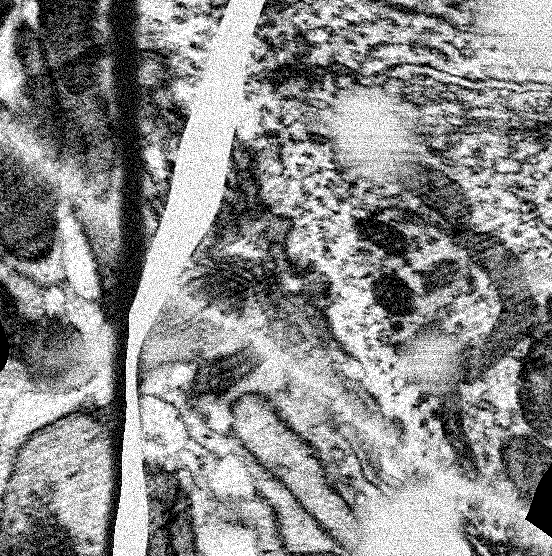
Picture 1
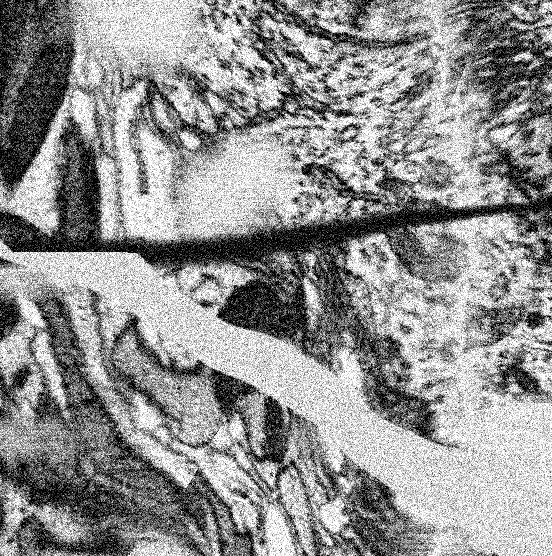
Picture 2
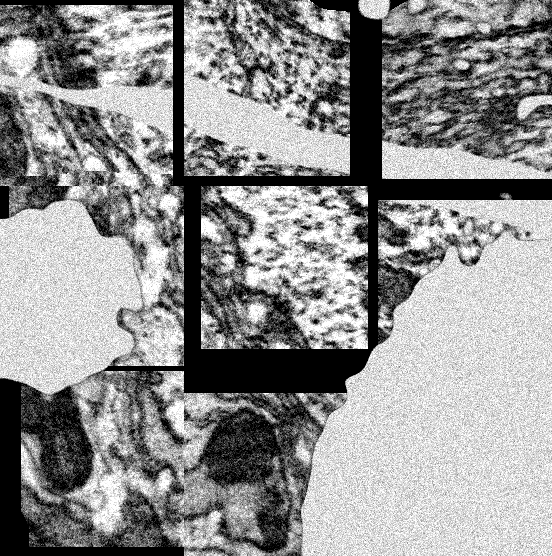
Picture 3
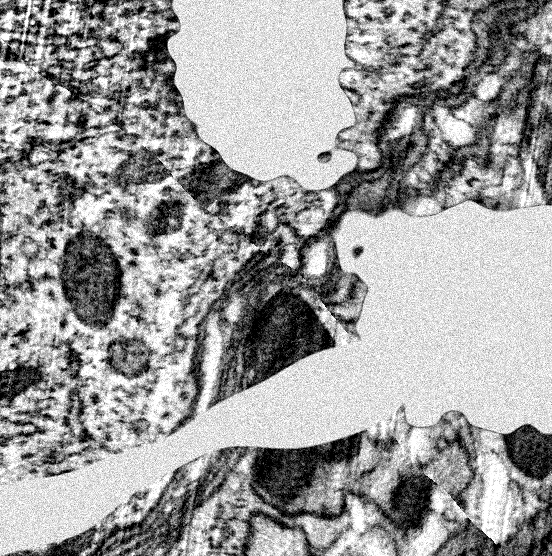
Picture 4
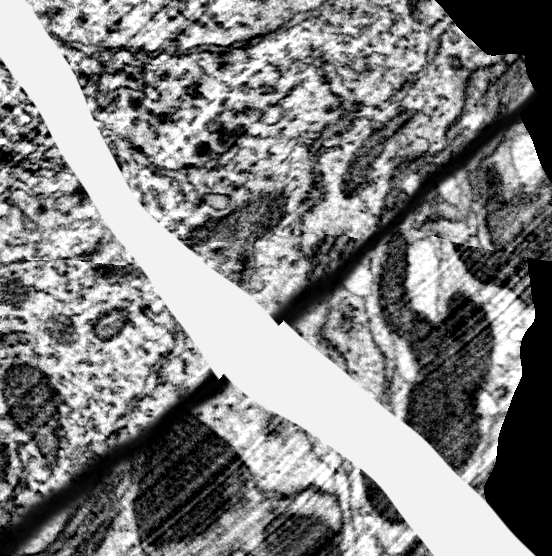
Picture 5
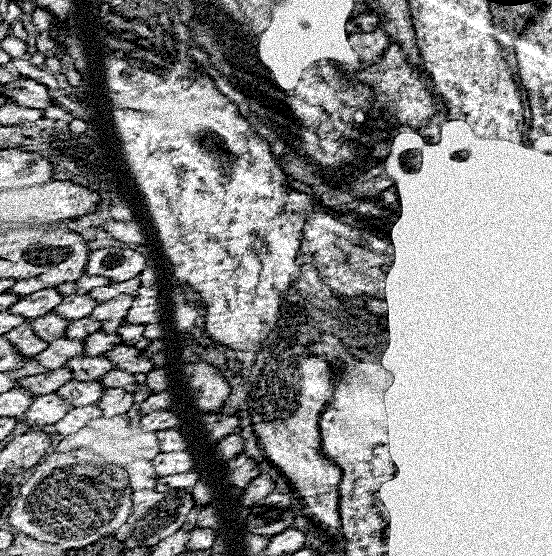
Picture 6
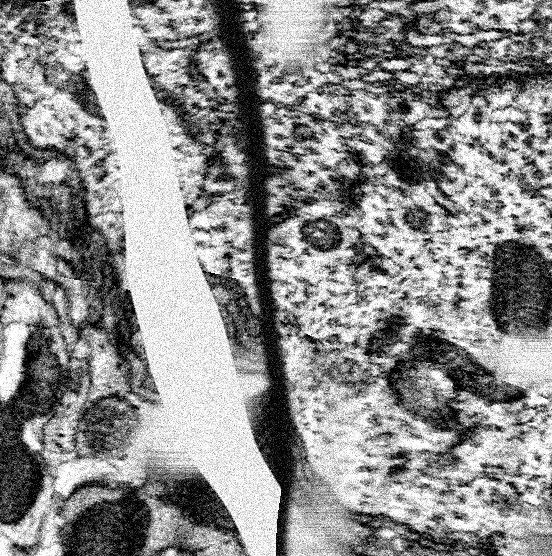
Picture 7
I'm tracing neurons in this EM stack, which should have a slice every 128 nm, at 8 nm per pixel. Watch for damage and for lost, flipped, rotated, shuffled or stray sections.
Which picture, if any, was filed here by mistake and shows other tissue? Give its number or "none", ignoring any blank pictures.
6

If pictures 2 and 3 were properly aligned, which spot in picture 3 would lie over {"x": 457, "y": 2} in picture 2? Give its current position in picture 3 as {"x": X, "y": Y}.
{"x": 426, "y": 35}

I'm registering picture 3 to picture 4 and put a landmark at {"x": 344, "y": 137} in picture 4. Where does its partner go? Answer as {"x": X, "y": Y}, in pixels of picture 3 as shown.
{"x": 215, "y": 196}

